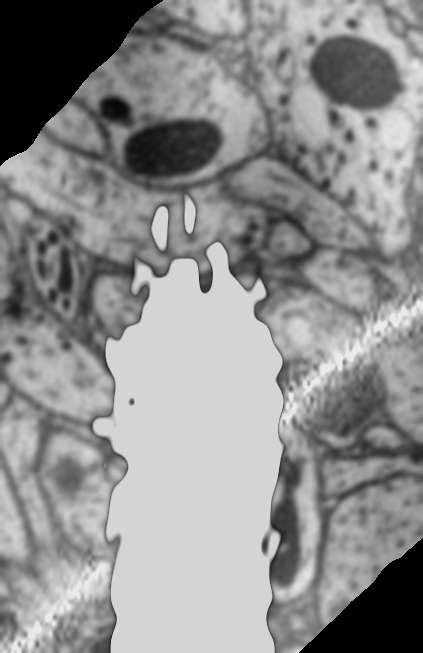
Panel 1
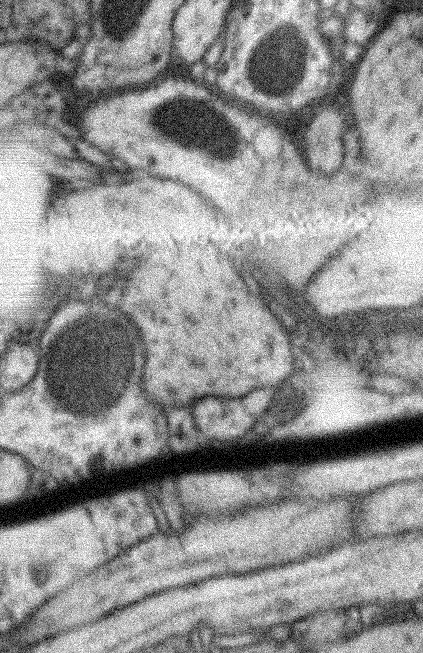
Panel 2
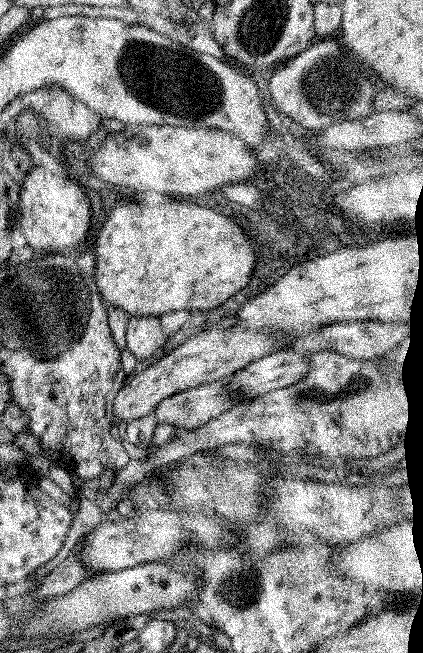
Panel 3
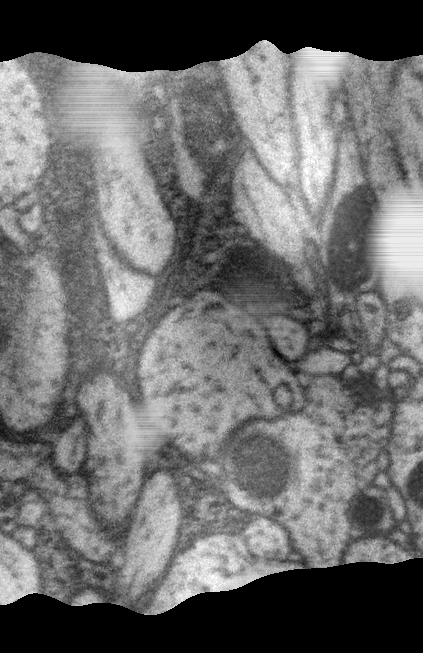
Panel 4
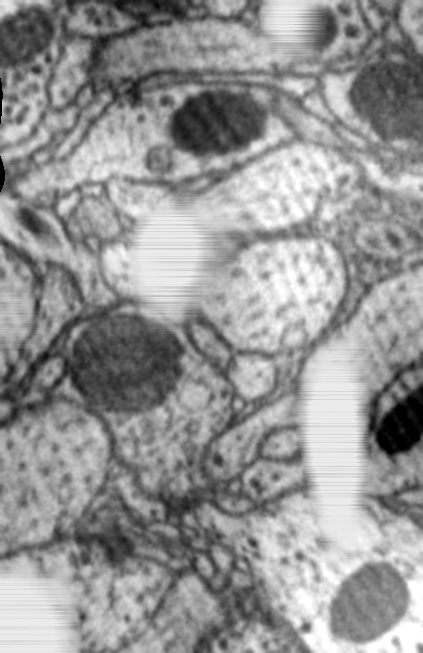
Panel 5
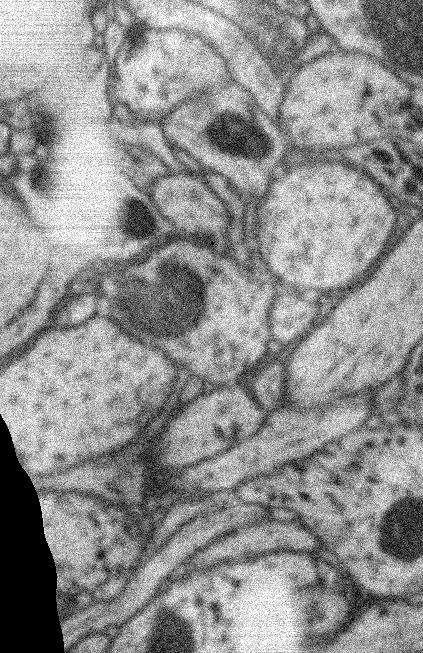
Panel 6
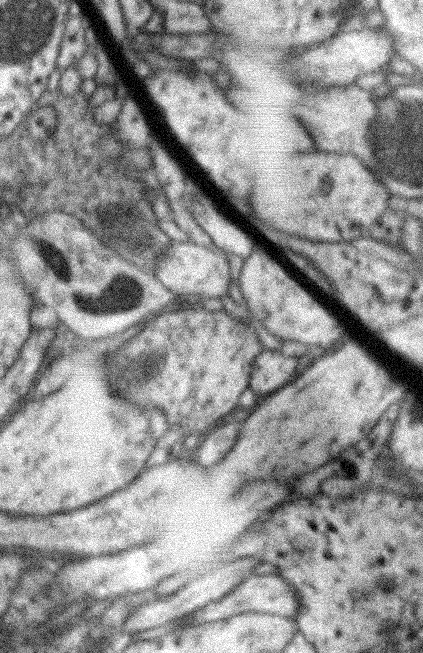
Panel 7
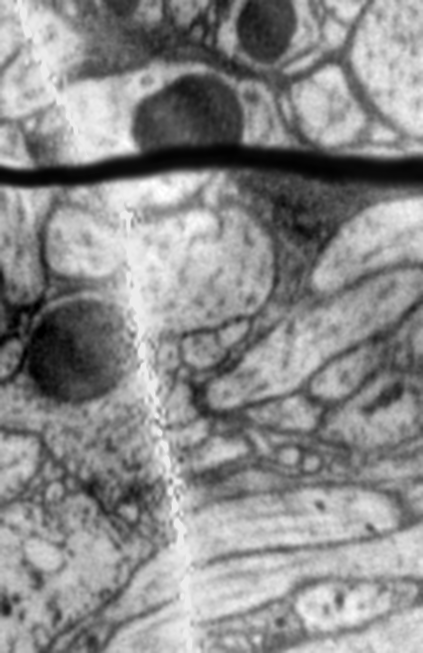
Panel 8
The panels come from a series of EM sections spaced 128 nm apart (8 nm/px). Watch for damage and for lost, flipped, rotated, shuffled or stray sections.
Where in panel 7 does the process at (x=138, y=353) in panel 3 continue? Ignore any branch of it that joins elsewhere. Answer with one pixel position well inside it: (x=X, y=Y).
(x=271, y=372)

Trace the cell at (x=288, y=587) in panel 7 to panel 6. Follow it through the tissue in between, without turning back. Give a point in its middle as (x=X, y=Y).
(x=267, y=536)

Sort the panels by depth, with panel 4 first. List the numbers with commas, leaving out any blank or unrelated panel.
4, 2, 8, 3, 5, 1, 6, 7

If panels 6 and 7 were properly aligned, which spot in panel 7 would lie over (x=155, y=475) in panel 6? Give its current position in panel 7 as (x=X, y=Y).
(x=104, y=549)

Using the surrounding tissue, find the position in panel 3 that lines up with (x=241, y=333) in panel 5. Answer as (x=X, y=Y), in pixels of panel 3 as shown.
(x=146, y=287)

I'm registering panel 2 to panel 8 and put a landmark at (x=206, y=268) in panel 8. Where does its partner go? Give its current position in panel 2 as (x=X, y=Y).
(x=234, y=324)

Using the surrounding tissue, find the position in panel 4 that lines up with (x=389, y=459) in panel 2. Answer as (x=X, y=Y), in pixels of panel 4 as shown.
(x=368, y=128)

